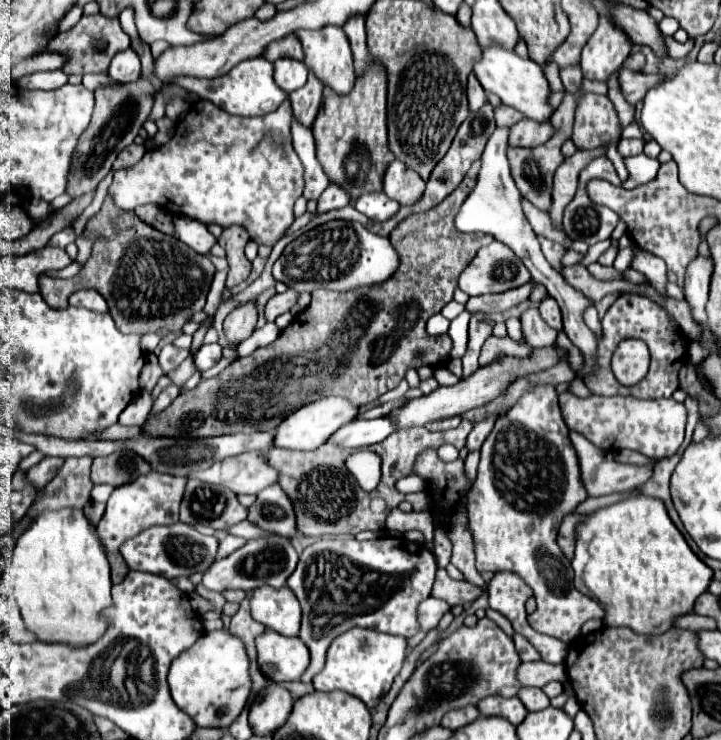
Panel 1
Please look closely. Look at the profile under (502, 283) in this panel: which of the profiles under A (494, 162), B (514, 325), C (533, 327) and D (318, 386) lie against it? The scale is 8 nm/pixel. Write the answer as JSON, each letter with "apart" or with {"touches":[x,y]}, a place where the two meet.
{"A":{"touches":[516,255]},"B":"apart","C":"apart","D":{"touches":[470,261]}}

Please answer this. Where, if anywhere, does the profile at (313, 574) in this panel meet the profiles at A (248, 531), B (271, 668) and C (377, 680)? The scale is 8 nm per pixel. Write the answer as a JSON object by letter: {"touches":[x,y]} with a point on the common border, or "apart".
{"A":"apart","B":{"touches":[309,656]},"C":{"touches":[351,629]}}

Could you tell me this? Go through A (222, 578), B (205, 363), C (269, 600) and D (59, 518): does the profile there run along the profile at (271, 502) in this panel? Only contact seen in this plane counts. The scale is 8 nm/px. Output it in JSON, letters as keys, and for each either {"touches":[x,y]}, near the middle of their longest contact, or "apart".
{"A":{"touches":[280,534]},"B":"apart","C":"apart","D":"apart"}

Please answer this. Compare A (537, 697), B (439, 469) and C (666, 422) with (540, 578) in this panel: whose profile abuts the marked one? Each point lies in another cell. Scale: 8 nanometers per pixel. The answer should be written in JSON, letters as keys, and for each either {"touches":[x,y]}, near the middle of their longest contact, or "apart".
{"A":"apart","B":{"touches":[470,530]},"C":{"touches":[561,414]}}

